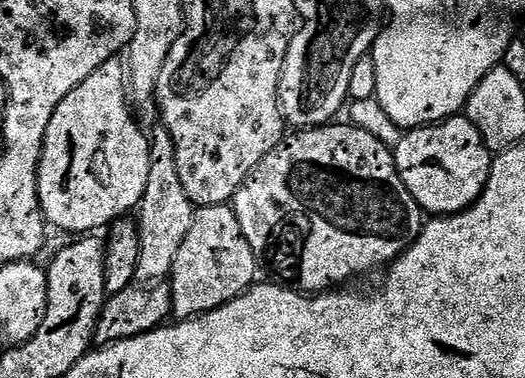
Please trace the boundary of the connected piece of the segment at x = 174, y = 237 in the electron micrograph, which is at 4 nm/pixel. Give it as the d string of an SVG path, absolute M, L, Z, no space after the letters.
M165 127L157 130L150 137L151 161L149 162L149 182L145 186L145 194L137 209L137 227L139 229L139 257L135 279L139 282L163 282L173 270L173 262L177 262L177 253L189 234L189 226L193 226L196 207L189 194L185 194L185 186L181 186L181 174L177 174L177 158L173 138Z

